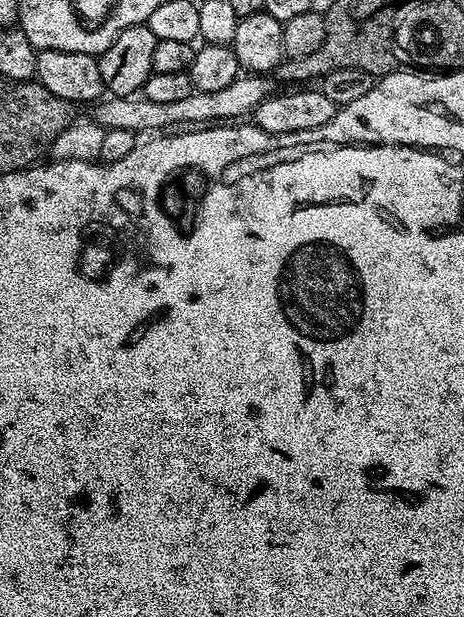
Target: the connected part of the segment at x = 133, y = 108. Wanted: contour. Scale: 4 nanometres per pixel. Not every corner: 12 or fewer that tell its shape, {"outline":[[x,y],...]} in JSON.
{"outline":[[246,73],[171,104],[111,96],[94,106],[107,130],[156,133],[251,114],[277,80]]}

